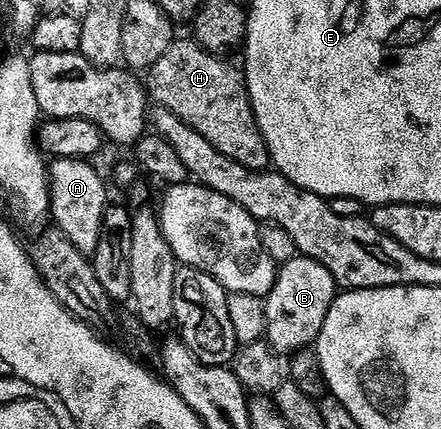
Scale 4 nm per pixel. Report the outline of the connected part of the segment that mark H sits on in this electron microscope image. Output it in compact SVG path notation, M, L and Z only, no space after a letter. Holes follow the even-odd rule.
M177 40L150 70L150 93L157 106L178 115L198 135L210 139L222 155L242 163L247 169L267 170L268 144L256 122L247 80L223 56L210 53L195 40ZM157 101L157 102L156 102Z

